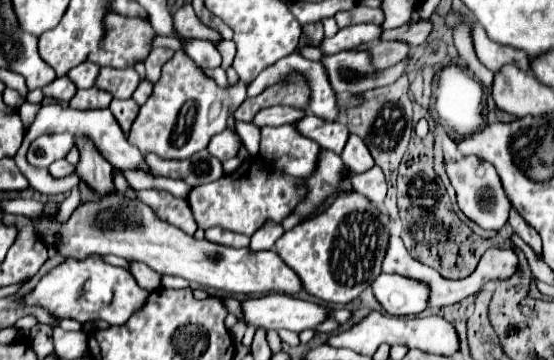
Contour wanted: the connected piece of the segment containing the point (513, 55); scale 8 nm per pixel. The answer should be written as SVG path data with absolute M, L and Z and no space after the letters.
M479 23L471 25L471 39L477 53L477 59L491 71L501 69L505 63L513 63L525 71L529 71L529 57L521 49L513 49L507 45L499 45L491 41L485 33L485 29Z

